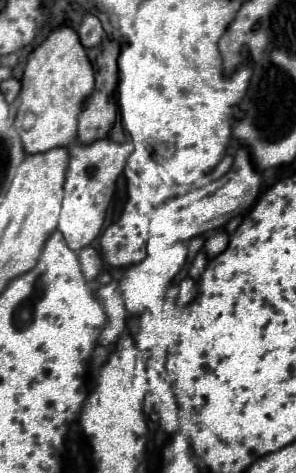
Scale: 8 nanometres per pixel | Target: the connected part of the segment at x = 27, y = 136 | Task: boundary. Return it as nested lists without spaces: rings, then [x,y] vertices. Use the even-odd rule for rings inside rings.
[[[64,22],[52,30],[48,38],[30,52],[20,92],[20,108],[16,116],[16,130],[22,138],[24,150],[30,154],[46,152],[56,146],[70,146],[76,138],[78,112],[82,100],[94,90],[94,68],[86,56],[78,32]],[[28,118],[28,122],[24,122]]]

